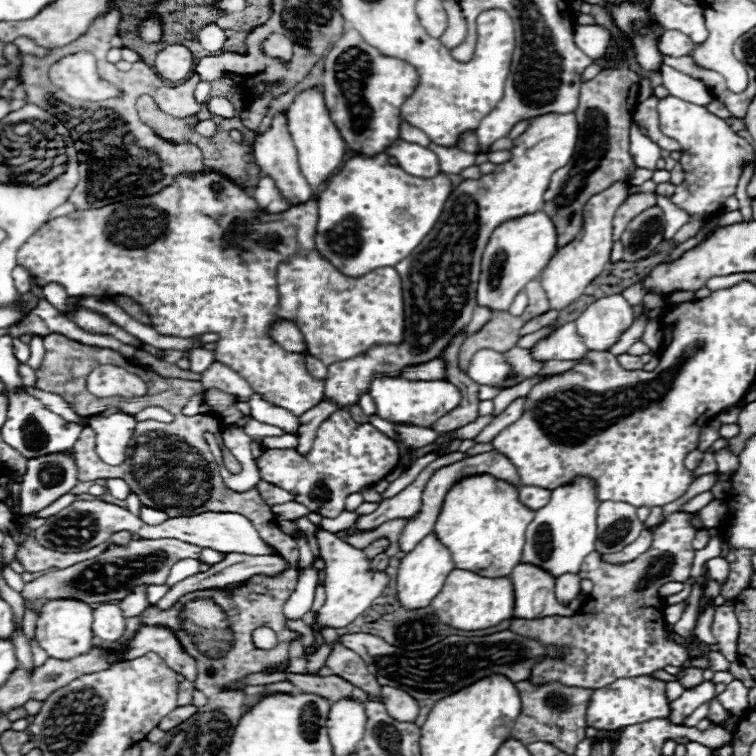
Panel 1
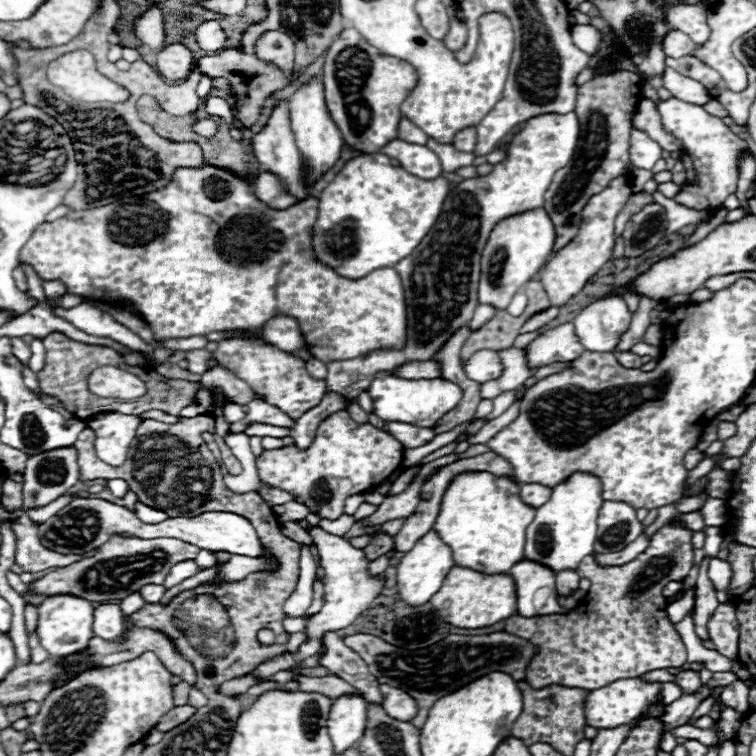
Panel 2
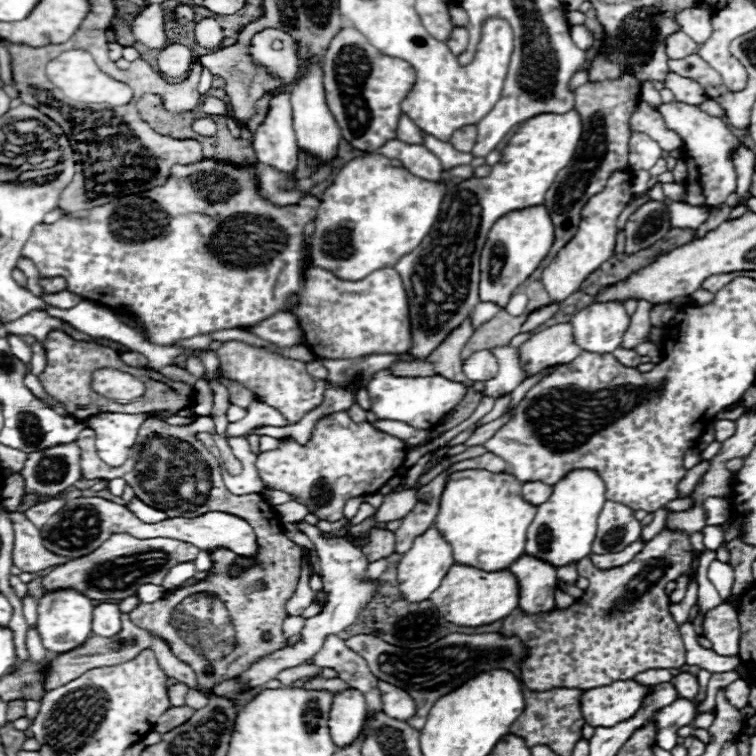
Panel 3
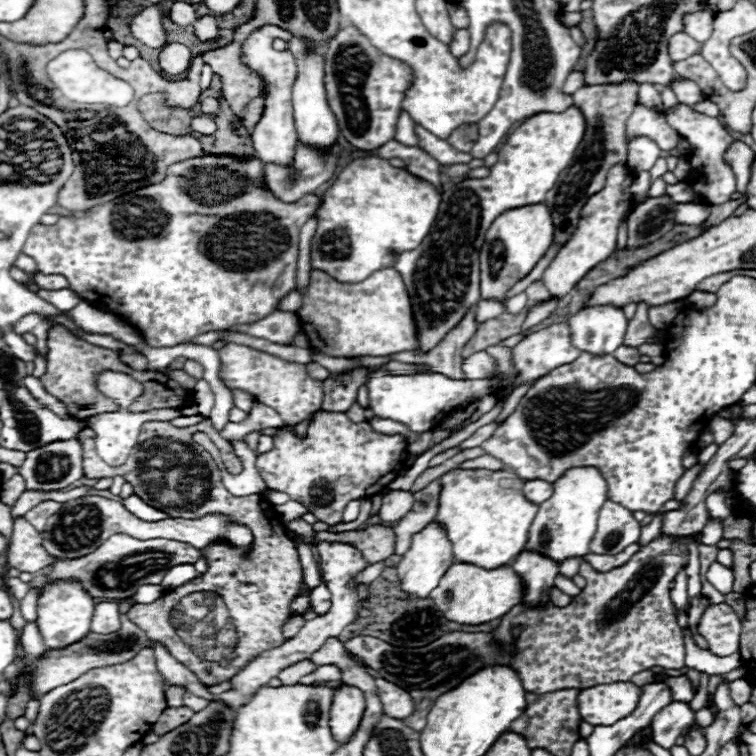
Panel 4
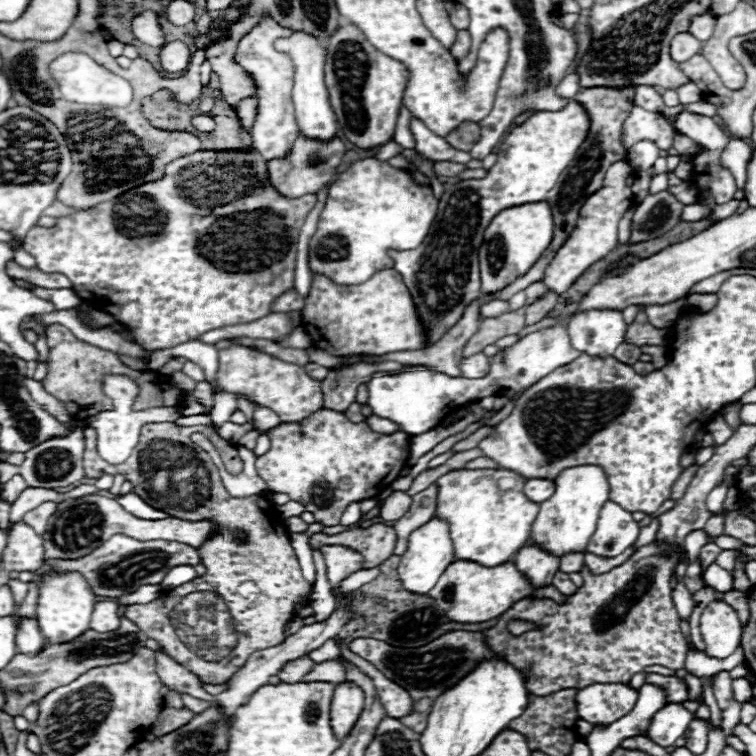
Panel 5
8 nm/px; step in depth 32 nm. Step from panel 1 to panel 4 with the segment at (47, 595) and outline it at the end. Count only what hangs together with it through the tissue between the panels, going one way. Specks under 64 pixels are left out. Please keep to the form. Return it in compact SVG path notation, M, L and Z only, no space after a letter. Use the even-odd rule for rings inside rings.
M114 534L88 556L56 562L54 570L46 576L46 584L52 584L56 580L76 580L92 598L122 600L132 596L140 584L160 584L164 574L172 566L194 564L199 556L198 548L180 544L176 540L136 540L128 534Z

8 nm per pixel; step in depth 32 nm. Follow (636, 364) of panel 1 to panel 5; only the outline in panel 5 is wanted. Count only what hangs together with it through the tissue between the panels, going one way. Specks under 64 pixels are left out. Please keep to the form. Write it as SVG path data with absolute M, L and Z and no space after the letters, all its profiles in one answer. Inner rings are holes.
M622 342L620 344L620 348L616 348L616 352L612 354L616 360L620 360L620 362L624 362L624 364L628 364L628 366L632 366L632 364L636 364L638 360L640 360L640 348L638 346L632 346L632 344L626 344L626 342Z

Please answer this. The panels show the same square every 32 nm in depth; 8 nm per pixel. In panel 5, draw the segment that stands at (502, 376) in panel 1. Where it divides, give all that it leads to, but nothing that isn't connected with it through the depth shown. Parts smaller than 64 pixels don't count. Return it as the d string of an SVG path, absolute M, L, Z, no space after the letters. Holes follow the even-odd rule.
M484 352L470 358L462 358L460 370L464 378L484 378L490 370L490 358Z

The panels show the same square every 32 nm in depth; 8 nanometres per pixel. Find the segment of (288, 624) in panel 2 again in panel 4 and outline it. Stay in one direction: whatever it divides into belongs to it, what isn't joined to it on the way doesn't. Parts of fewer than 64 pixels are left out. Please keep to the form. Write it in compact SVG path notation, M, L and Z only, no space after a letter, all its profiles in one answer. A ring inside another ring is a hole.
M291 616L283 626L283 634L288 639L295 636L302 626L305 624L305 619L301 616Z

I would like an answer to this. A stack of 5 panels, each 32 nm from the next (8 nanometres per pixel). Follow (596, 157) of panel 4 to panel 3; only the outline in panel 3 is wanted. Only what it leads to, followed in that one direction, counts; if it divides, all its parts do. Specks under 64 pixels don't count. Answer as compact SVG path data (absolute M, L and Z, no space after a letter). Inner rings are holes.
M624 74L618 80L604 80L604 82L588 82L580 88L576 88L576 112L582 120L582 142L576 148L576 158L568 164L568 168L560 170L556 174L556 180L552 188L546 192L544 206L554 222L556 238L552 244L550 254L540 264L540 268L534 272L534 276L528 278L528 282L538 280L546 264L556 256L560 248L564 248L576 234L580 226L580 212L590 196L596 192L602 192L612 172L628 170L628 140L630 140L630 116L634 108L640 102L640 82L632 74Z

